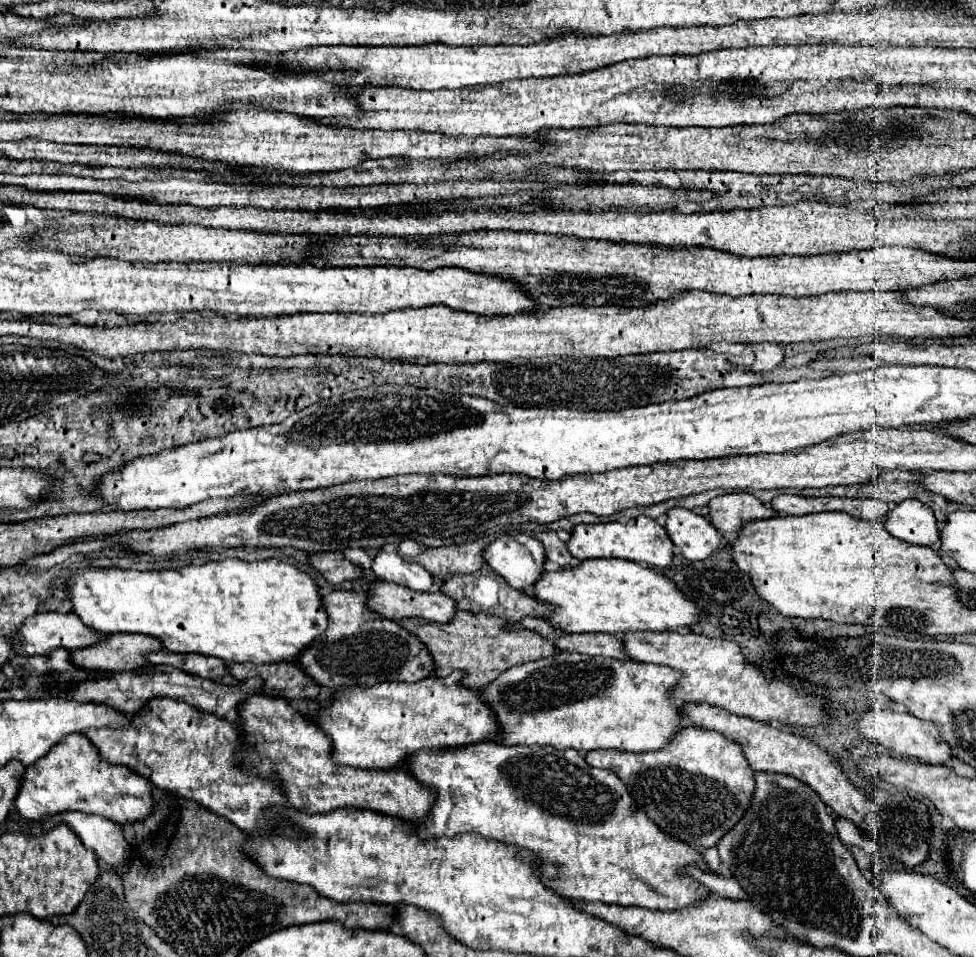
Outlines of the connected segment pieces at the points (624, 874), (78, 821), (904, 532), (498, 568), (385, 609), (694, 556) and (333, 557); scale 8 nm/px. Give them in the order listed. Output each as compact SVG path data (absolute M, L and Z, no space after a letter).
M478 743L470 749L450 749L450 753L418 753L404 769L420 785L436 791L430 815L414 821L418 837L454 837L460 833L478 833L506 845L536 853L542 883L566 899L602 901L614 905L638 905L646 909L682 909L706 899L710 893L698 881L684 875L684 865L704 863L696 847L674 841L662 833L642 809L630 799L626 785L614 773L590 767L574 749L558 751L542 745L498 745Z
M70 811L54 815L44 825L40 825L40 831L48 831L58 823L66 823L70 829L74 829L74 833L84 841L86 849L92 849L104 863L124 865L128 861L130 843L122 835L122 825L112 823L110 819L100 815Z
M916 499L898 503L884 519L888 533L914 545L934 545L940 541L936 519L930 507Z
M500 535L482 551L482 559L518 591L530 591L544 571L544 547L530 535Z
M386 581L370 583L366 601L370 611L376 611L392 621L400 621L404 617L422 617L444 623L456 613L456 603L444 593L420 593Z
M672 507L666 513L666 533L680 553L690 561L700 561L726 545L726 539L712 523L684 507Z
M324 551L324 553L310 553L308 555L310 567L318 571L330 583L344 583L362 577L362 569L352 561L344 559L338 551Z

